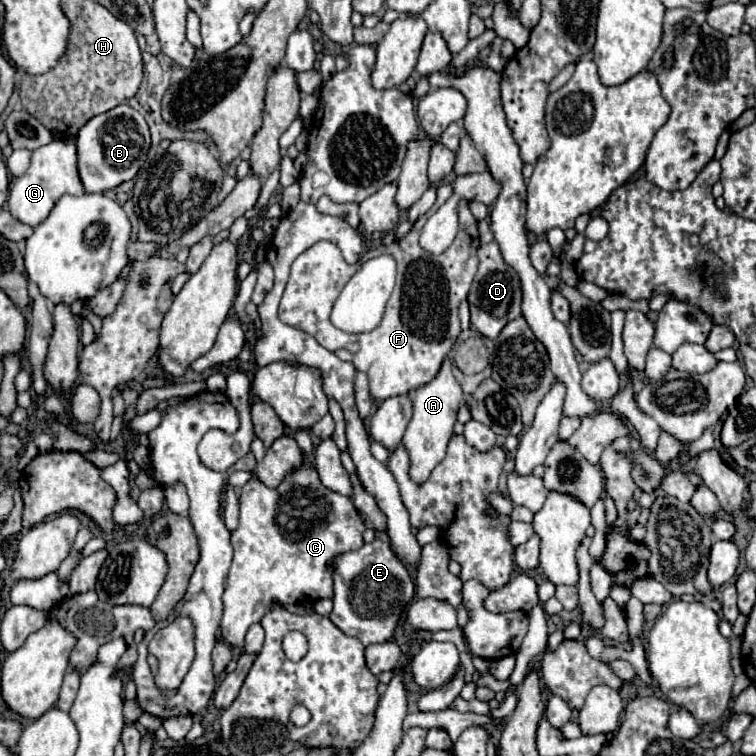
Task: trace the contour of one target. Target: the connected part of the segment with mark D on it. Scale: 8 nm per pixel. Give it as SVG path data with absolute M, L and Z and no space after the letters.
M495 241L479 247L479 261L481 265L467 297L471 309L471 323L483 337L495 339L509 321L521 317L521 281L515 269L503 261L501 249Z

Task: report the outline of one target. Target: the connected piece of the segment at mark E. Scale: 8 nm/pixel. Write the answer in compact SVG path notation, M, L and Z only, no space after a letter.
M375 539L371 543L365 543L361 549L349 551L347 555L341 555L339 559L335 559L333 583L335 583L335 595L333 595L331 621L345 635L359 639L365 647L391 639L391 635L395 631L395 625L397 625L405 605L415 595L415 583L413 583L413 577L411 577L409 569L395 557L395 553L391 551L391 547L389 547L389 543L385 539Z

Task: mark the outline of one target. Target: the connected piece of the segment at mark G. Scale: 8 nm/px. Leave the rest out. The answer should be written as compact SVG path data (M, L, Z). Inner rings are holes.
M51 141L49 145L43 145L31 153L31 165L29 169L15 179L11 185L9 195L9 211L11 215L31 227L37 227L51 211L55 201L61 195L83 195L83 183L77 173L77 155L75 155L75 143L73 141Z

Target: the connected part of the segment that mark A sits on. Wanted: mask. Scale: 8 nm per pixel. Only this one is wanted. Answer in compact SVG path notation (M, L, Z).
M445 359L435 379L413 391L413 417L407 425L403 445L411 457L409 475L417 483L423 483L423 479L427 479L427 475L435 469L435 465L445 457L447 441L453 435L453 425L457 421L457 409L463 401L463 391L451 369L453 369L451 361Z

